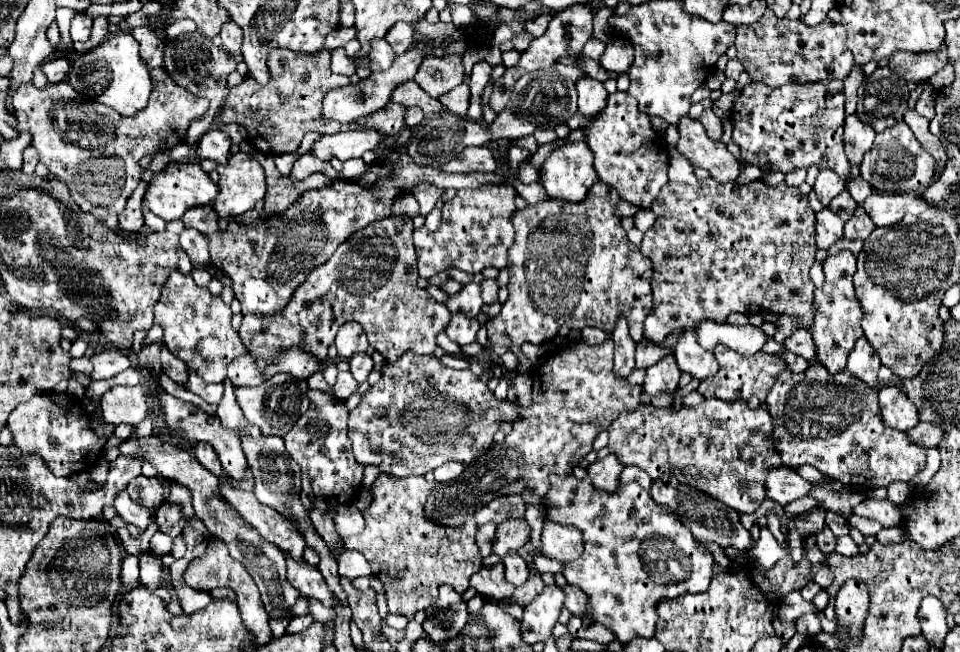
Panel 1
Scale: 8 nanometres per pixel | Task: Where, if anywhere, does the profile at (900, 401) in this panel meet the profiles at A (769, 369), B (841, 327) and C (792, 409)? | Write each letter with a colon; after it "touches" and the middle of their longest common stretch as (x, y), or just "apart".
A: apart
B: apart
C: touches (882, 416)

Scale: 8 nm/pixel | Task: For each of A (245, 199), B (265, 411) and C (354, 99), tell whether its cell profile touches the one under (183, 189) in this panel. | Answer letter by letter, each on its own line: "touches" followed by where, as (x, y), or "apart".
A: touches (216, 194)
B: apart
C: apart

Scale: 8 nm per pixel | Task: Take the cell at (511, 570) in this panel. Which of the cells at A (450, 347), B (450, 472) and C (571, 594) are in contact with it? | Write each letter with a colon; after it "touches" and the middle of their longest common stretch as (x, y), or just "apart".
A: apart
B: apart
C: apart

